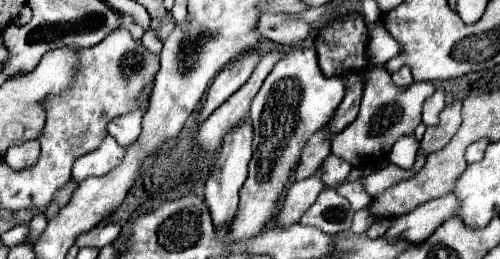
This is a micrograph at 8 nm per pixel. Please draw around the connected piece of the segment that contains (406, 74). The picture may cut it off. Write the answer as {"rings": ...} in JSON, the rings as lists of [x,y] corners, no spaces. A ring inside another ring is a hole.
{"rings":[[[407,66],[399,68],[399,70],[393,72],[391,76],[393,76],[393,82],[395,82],[397,86],[401,86],[401,88],[407,88],[409,84],[413,84],[413,76],[411,76],[411,70],[409,70]]]}

